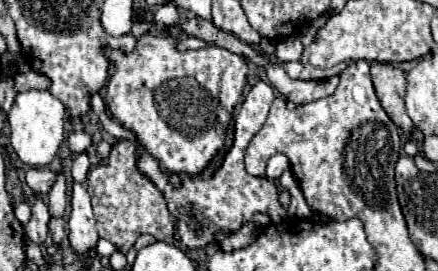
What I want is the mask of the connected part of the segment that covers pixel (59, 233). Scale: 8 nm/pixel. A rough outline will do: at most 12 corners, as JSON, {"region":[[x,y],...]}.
{"region":[[63,219],[49,221],[53,245],[59,249],[65,239]]}

